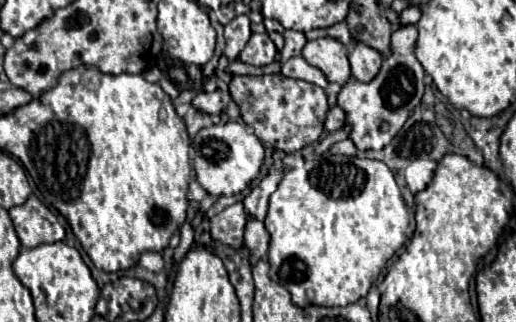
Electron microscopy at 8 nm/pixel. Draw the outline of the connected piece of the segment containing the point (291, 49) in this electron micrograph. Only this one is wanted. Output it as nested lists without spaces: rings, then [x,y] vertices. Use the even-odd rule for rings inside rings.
[[[285,31],[283,37],[285,37],[285,47],[283,47],[283,51],[281,51],[281,61],[285,63],[287,59],[291,59],[291,57],[295,57],[295,55],[301,55],[301,49],[303,49],[303,45],[307,43],[307,39],[305,39],[305,35],[299,33],[299,31]]]

